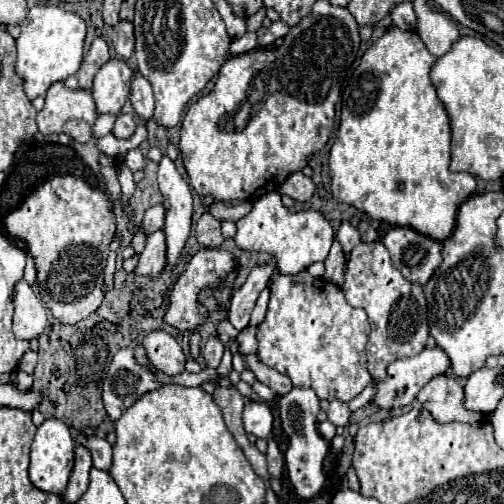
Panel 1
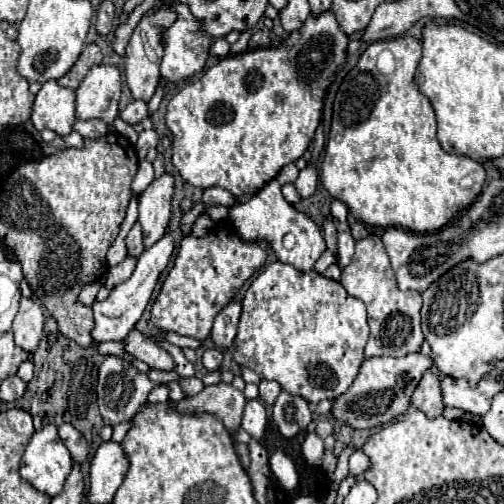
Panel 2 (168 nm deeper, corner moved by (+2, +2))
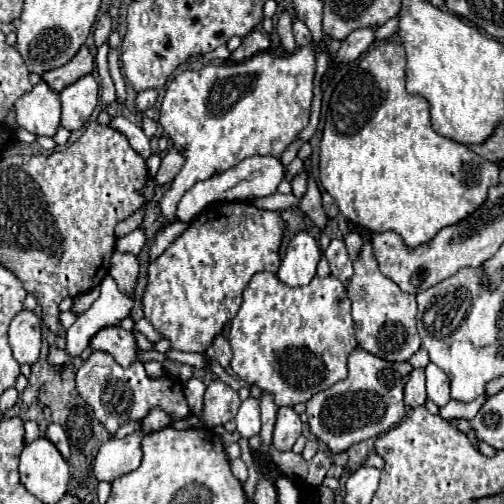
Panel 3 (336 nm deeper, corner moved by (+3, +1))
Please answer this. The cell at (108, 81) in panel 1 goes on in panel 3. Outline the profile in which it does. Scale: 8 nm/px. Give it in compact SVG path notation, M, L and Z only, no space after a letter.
M86 75L76 83L68 85L60 93L60 101L62 101L60 125L62 127L70 131L78 131L80 127L84 127L84 123L88 121L88 117L98 105L98 87L100 87L98 81L92 75Z

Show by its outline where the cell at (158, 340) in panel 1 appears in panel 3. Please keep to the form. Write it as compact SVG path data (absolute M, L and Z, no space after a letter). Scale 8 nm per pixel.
M106 327L106 329L98 331L92 337L90 347L112 355L116 359L116 363L120 363L122 367L128 367L128 365L140 361L140 357L138 357L140 349L138 349L134 335L122 327Z

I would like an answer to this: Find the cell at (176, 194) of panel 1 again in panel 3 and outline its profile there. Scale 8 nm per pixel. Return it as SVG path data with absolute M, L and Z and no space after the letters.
M110 275L100 283L100 297L92 303L92 307L78 317L78 321L68 329L66 335L66 351L68 355L80 355L88 345L96 331L104 327L118 327L122 319L132 315L134 295L126 295L118 289Z

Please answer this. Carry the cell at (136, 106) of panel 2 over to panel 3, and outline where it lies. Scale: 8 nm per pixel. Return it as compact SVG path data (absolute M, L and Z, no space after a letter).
M146 89L146 91L138 93L138 97L136 97L136 111L138 113L146 113L148 109L152 109L154 103L156 103L156 97L158 97L158 93L154 89Z

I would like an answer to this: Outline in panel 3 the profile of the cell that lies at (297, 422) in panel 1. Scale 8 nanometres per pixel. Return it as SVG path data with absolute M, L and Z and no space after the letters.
M280 407L278 417L276 417L276 425L274 425L272 443L282 451L292 449L292 445L296 443L300 433L302 433L300 415L292 407Z

